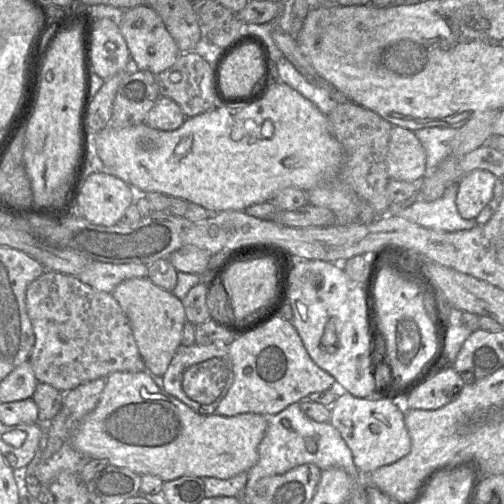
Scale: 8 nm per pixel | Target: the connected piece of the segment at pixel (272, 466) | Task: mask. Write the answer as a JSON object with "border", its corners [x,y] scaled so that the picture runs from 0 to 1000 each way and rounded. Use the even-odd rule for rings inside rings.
{"border":[[[581,800],[548,823],[528,827],[532,843],[512,885],[512,915],[492,933],[486,968],[500,968],[518,948],[558,942],[601,921],[623,921],[639,935],[661,927],[677,929],[710,960],[712,933],[702,921],[698,893],[655,837],[619,833],[597,813],[593,800]]]}

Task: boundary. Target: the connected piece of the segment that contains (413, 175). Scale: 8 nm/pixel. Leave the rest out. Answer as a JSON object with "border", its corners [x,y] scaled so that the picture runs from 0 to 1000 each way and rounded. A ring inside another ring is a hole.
{"border":[[[780,248],[768,302],[772,353],[831,363],[845,347],[845,319],[845,300],[821,260]]]}

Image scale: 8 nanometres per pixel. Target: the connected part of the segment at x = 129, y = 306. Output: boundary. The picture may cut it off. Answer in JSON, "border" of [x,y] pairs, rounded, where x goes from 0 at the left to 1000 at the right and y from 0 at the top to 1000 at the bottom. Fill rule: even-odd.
{"border":[[[294,550],[246,556],[230,567],[222,585],[256,633],[290,736],[306,746],[323,746],[359,685],[371,637],[363,599],[341,579],[308,565]]]}

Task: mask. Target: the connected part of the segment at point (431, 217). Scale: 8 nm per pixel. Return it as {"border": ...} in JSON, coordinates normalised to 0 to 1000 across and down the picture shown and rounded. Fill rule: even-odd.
{"border":[[[911,363],[895,365],[881,385],[861,397],[827,395],[806,411],[776,409],[772,425],[806,433],[845,452],[901,460],[931,456],[946,446],[942,435],[921,435],[905,407]]]}

